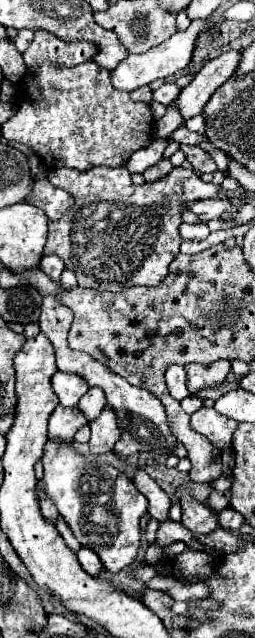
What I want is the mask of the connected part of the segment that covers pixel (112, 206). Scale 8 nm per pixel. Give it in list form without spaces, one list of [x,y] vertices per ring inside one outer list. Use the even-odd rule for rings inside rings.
[[[97,166],[85,172],[59,168],[47,174],[49,182],[57,188],[67,190],[75,204],[71,210],[63,214],[59,222],[49,224],[49,238],[43,254],[57,254],[63,258],[65,266],[77,274],[79,286],[83,288],[97,288],[97,290],[123,290],[129,286],[157,286],[165,276],[171,260],[179,254],[179,226],[181,226],[181,212],[187,208],[189,202],[201,198],[217,198],[219,188],[215,184],[203,182],[195,170],[191,168],[173,168],[167,176],[157,182],[145,182],[143,186],[135,186],[131,182],[131,174],[125,166],[107,168]]]

